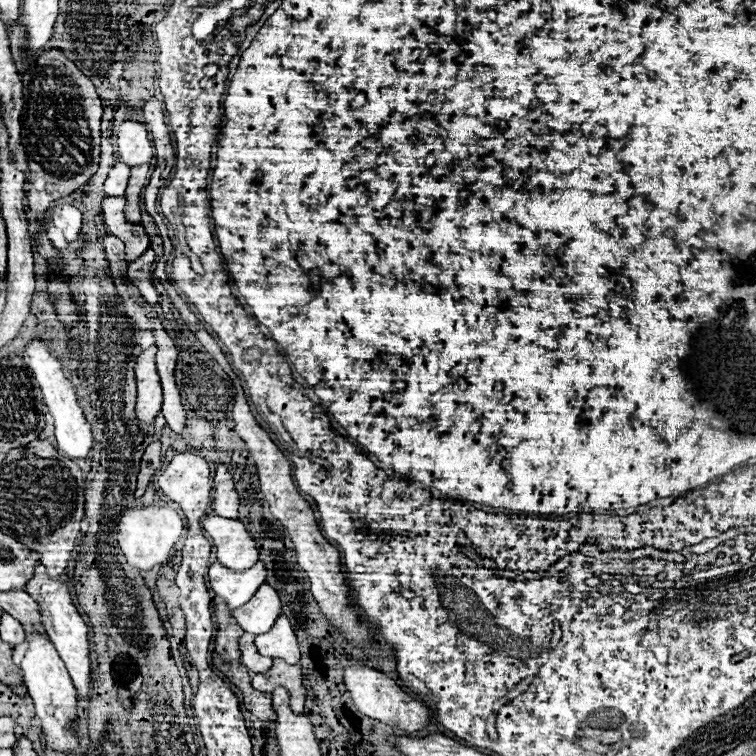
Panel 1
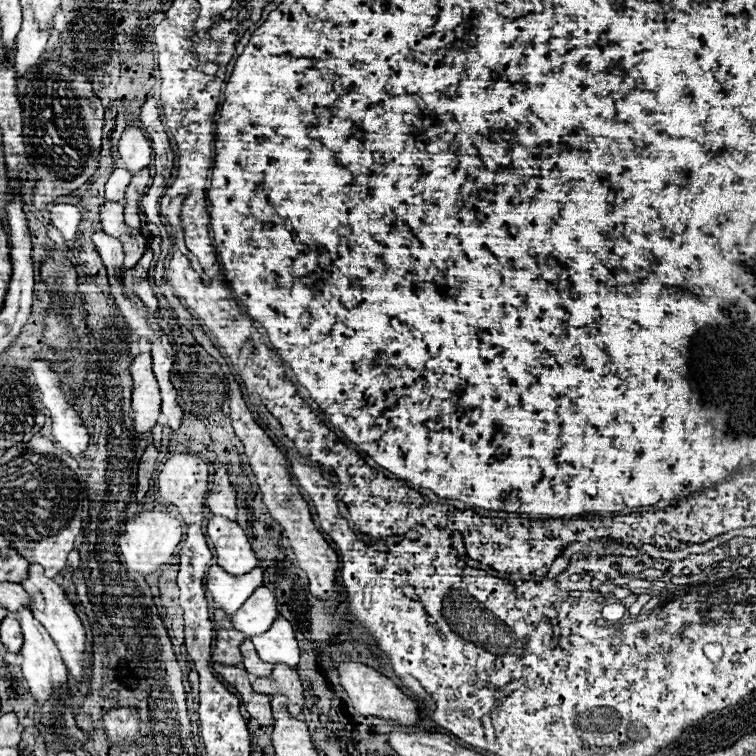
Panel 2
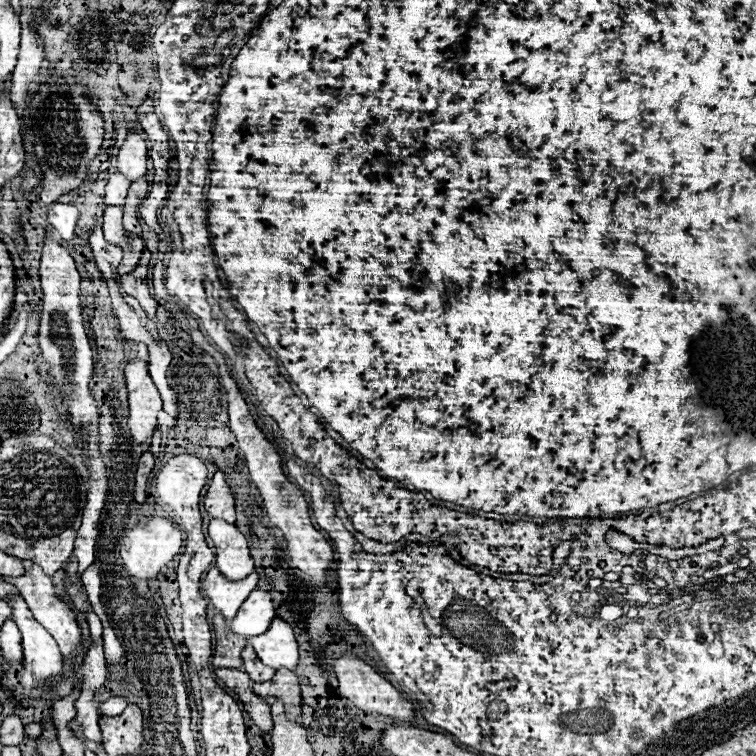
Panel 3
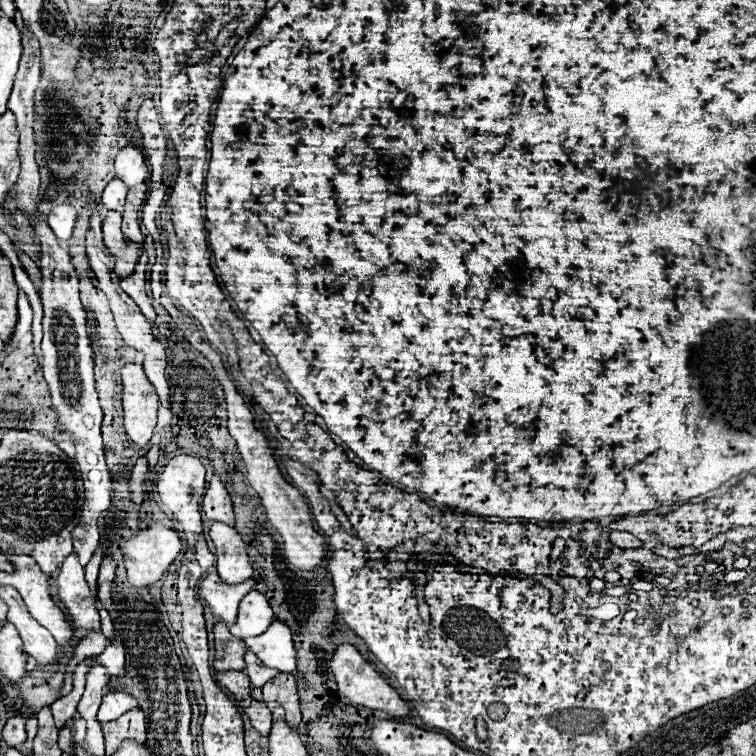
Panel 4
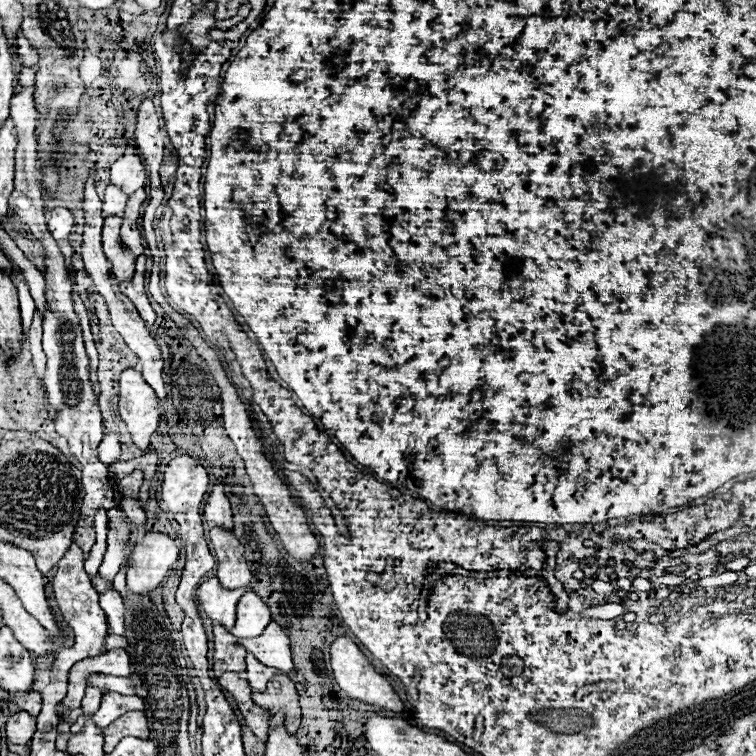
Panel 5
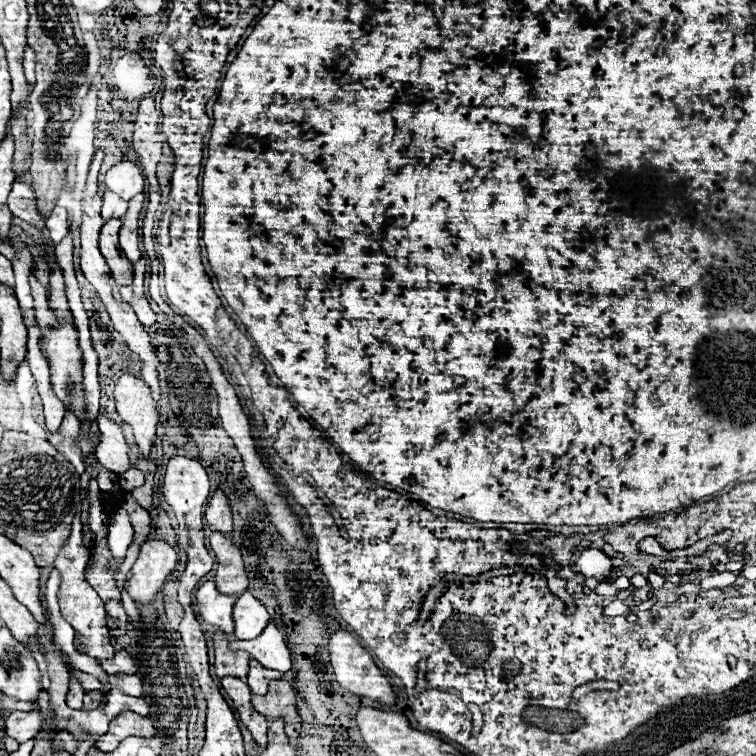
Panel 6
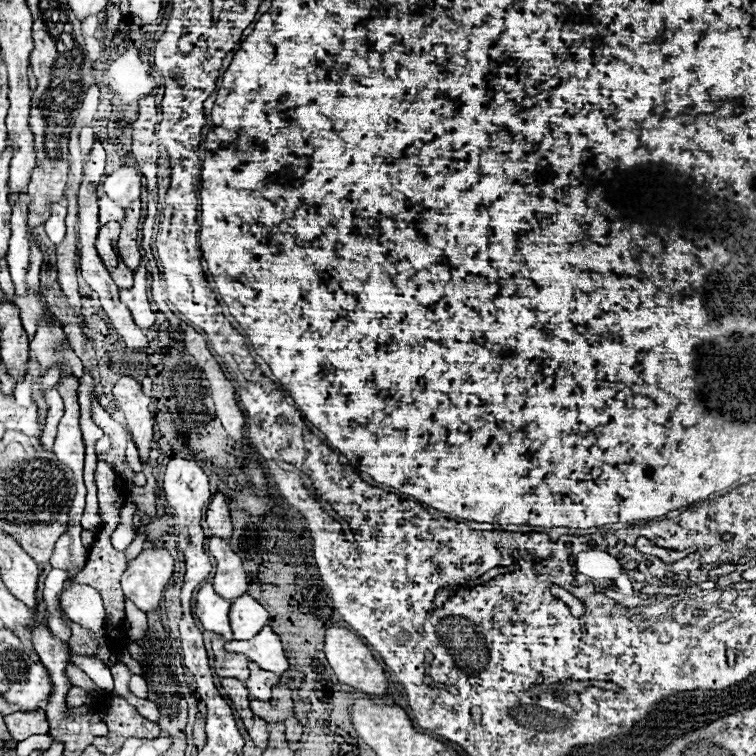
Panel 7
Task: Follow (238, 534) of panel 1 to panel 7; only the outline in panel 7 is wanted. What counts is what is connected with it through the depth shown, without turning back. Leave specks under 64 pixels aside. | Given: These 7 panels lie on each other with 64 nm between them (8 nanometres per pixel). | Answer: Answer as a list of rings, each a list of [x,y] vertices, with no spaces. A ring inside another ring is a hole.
[[[216,536],[210,538],[208,548],[216,558],[216,574],[212,580],[216,594],[228,600],[236,600],[248,588],[240,556],[230,548],[230,540],[222,540]]]

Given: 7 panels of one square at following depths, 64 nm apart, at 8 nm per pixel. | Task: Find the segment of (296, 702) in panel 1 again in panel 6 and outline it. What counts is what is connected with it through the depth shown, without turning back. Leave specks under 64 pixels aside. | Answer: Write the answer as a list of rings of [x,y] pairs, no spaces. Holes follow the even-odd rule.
[[[272,680],[268,684],[268,694],[264,696],[252,696],[252,706],[256,712],[268,716],[268,718],[284,718],[286,724],[286,734],[290,738],[298,738],[298,730],[302,728],[300,724],[300,714],[296,708],[296,694],[290,682],[286,680]]]

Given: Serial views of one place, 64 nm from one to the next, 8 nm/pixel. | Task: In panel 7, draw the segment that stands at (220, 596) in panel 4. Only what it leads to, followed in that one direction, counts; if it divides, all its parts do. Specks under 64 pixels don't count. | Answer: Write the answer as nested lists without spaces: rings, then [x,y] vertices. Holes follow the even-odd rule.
[[[204,584],[196,594],[196,616],[200,618],[204,630],[220,634],[226,640],[232,640],[232,628],[228,618],[230,606],[232,600],[218,596],[212,584]]]

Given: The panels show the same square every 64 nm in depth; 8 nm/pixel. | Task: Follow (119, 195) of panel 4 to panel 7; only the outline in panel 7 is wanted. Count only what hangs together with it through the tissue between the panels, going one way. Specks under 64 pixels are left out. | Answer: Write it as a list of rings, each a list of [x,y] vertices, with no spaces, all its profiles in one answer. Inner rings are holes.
[[[108,196],[100,198],[100,224],[106,222],[122,222],[124,220],[124,210]]]

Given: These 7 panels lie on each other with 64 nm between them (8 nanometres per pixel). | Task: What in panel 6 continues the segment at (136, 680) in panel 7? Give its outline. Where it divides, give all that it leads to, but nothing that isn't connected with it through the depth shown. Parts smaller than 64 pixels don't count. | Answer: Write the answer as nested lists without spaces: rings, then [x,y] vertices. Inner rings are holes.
[[[110,676],[110,688],[118,688],[128,696],[142,696],[142,682],[136,676]]]

